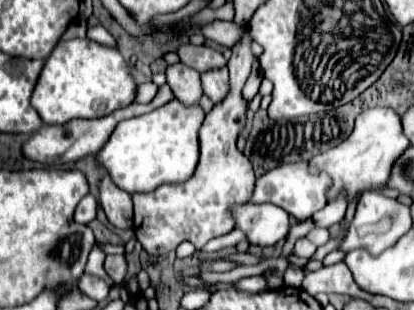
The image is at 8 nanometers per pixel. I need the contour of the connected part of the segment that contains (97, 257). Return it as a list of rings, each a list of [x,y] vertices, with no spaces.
[[[96,244],[94,248],[92,248],[92,252],[90,252],[90,256],[88,256],[88,262],[86,262],[86,270],[84,272],[88,272],[88,274],[96,274],[98,278],[102,278],[102,280],[106,280],[110,286],[114,284],[112,282],[112,278],[106,274],[106,270],[104,270],[104,250]]]

